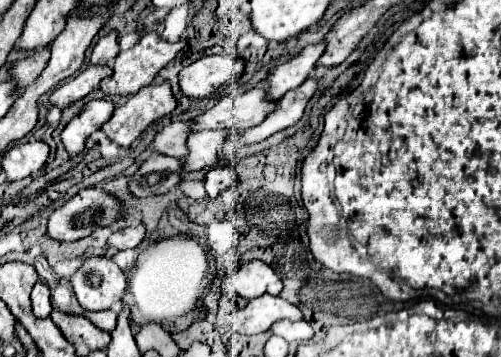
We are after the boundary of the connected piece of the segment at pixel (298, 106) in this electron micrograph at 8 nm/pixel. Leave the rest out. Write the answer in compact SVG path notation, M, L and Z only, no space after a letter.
M308 78L302 86L286 92L280 98L278 110L274 110L270 116L266 116L266 120L262 124L250 128L250 144L260 142L284 128L294 126L304 116L304 110L308 106L310 98L316 94L318 86L320 86L320 78Z

